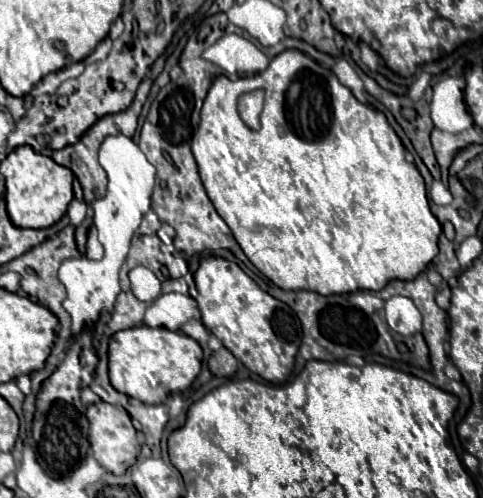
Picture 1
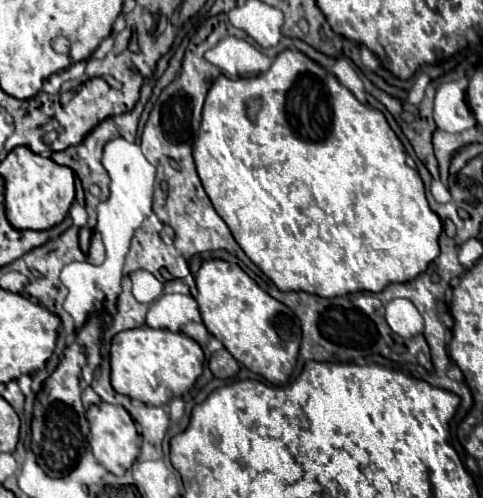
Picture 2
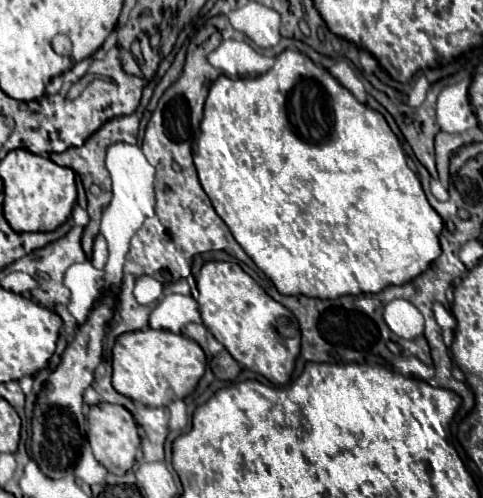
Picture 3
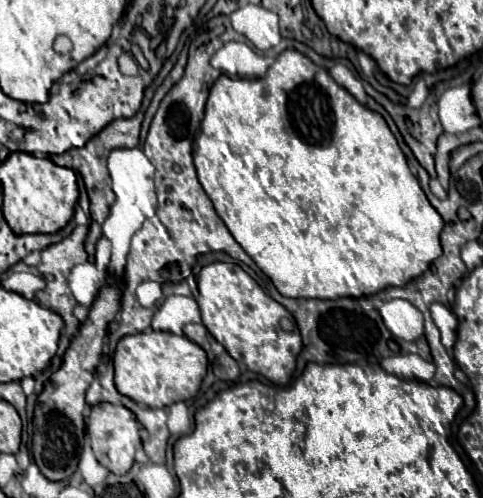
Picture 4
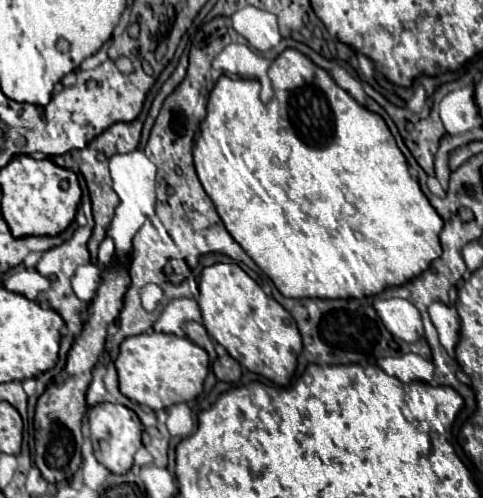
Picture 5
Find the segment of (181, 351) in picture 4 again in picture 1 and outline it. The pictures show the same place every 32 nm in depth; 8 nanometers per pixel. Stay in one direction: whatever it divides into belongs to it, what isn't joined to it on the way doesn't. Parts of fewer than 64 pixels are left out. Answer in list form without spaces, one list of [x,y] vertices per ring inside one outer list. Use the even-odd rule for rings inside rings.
[[[136,326],[110,338],[108,360],[110,382],[118,392],[144,404],[162,404],[170,394],[180,394],[192,386],[202,368],[202,348],[190,336],[166,328]]]

